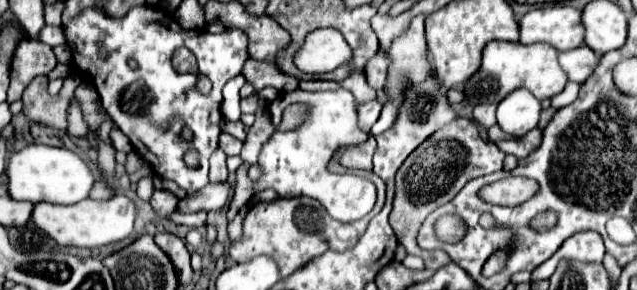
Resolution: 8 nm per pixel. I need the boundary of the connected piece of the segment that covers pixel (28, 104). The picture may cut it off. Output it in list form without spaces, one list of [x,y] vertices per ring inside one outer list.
[[[35,77],[23,93],[23,113],[39,123],[51,125],[55,129],[67,129],[67,109],[69,105],[57,103],[57,97],[47,93],[47,77]]]

